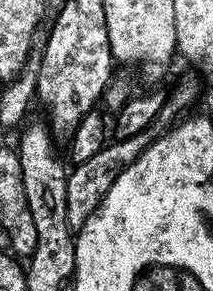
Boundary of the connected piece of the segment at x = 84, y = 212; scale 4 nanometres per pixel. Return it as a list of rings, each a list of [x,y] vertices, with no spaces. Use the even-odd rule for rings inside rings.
[[[190,76],[184,77],[174,89],[169,89],[160,114],[151,122],[147,131],[132,134],[132,138],[108,142],[100,150],[100,154],[92,154],[92,158],[88,158],[88,162],[74,164],[69,169],[66,185],[68,186],[68,226],[70,228],[77,230],[84,226],[84,222],[100,206],[104,194],[108,194],[112,182],[116,182],[118,175],[128,166],[132,166],[132,162],[136,162],[136,158],[140,158],[140,154],[144,154],[144,150],[151,142],[171,127],[183,113],[190,110],[185,110],[185,108],[192,107],[197,96],[197,82]]]

